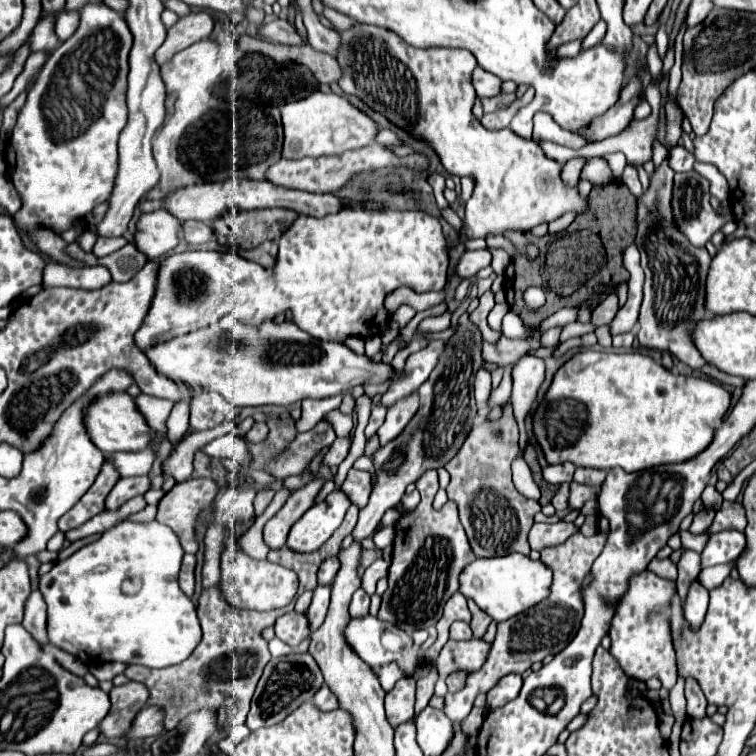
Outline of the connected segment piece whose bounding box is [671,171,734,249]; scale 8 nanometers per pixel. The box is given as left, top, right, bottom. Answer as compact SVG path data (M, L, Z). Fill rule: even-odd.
M689 171L689 173L675 173L673 179L673 199L671 199L671 207L673 207L673 221L677 223L677 229L691 241L693 247L705 247L705 243L711 239L711 235L715 231L721 229L724 225L734 220L732 214L729 216L717 215L713 211L713 207L709 205L709 181L703 179L699 173Z

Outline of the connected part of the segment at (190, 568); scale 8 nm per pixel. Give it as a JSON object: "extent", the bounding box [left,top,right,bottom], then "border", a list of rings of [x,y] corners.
{"extent":[179,555,195,595],"border":[[[185,555],[183,557],[183,565],[181,565],[181,573],[179,573],[179,585],[185,591],[185,595],[193,595],[195,591],[195,555]]]}

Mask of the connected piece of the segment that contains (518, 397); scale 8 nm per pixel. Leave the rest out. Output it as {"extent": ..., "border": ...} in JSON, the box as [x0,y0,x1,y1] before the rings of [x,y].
{"extent":[511,355,545,453],"border":[[[523,355],[513,369],[513,393],[511,393],[511,405],[519,425],[519,446],[522,453],[526,449],[529,437],[529,433],[525,431],[525,421],[533,413],[533,405],[537,401],[537,393],[543,381],[545,381],[543,359]]]}

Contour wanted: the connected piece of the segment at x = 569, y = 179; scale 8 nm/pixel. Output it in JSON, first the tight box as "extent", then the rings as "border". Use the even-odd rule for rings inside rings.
{"extent":[561,159,585,187],"border":[[[571,159],[571,161],[567,161],[567,163],[563,165],[561,177],[563,177],[563,181],[565,181],[569,187],[573,187],[573,185],[579,183],[579,173],[581,173],[581,167],[583,167],[583,165],[585,165],[585,159]]]}

